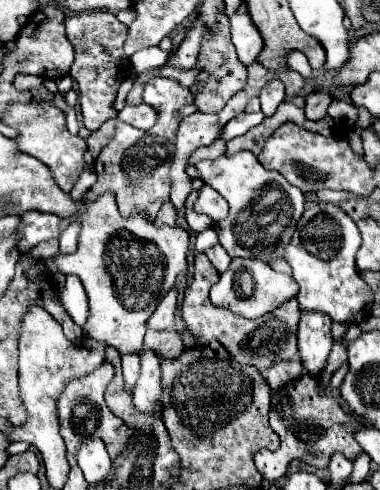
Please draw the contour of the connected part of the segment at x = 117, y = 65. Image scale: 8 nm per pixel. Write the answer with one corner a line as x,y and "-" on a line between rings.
82,12
66,16
66,38
76,50
76,62
72,64
70,76
78,82
80,88
80,108
84,116
84,126
88,130
98,130
106,120
116,118
112,102
124,78
124,42
128,28
118,22
110,12

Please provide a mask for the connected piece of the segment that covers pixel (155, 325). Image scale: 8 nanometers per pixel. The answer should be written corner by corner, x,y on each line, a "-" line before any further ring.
170,290
160,306
154,310
154,314
148,320
148,328
150,330
170,330
174,324
174,310
176,310
176,290

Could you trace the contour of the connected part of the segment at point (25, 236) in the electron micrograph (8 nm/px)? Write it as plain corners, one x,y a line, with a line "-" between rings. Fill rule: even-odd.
26,212
18,224
20,242
16,244
16,248
20,252
28,252
40,242
58,238
58,230
60,230
60,218
56,214

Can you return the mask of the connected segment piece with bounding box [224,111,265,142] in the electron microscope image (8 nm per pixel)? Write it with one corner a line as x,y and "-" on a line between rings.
262,111
257,113
242,112
226,124
224,130
225,142
246,133
250,128
257,126
264,120
265,116

